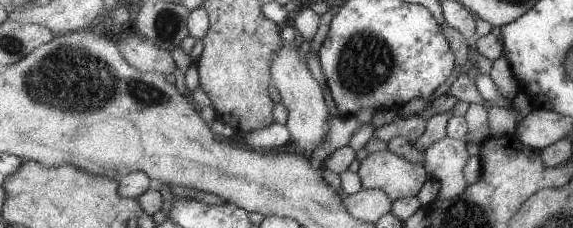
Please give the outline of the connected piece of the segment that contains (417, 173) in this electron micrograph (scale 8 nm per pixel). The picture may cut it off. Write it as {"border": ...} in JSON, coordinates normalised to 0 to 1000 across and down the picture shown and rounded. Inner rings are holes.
{"border":[[[677,654],[642,671],[628,706],[621,763],[632,825],[658,825],[672,842],[684,886],[726,860],[738,798],[750,781],[745,737]]]}

